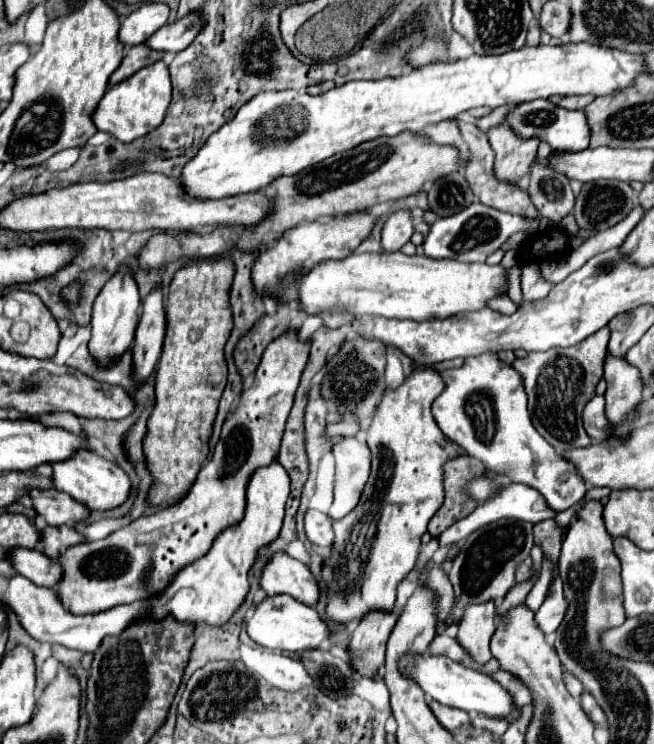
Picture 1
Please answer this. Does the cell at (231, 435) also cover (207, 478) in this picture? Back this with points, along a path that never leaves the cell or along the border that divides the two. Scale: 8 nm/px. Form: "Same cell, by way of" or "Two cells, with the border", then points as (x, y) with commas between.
Same cell, by way of (223, 464)

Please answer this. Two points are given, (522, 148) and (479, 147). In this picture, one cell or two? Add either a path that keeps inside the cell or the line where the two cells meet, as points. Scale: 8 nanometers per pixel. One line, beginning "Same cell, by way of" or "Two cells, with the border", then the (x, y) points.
Two cells, with the border (487, 132), (490, 145), (492, 146), (492, 149), (495, 153), (494, 171), (496, 177), (507, 182), (514, 182), (517, 184), (520, 183)

